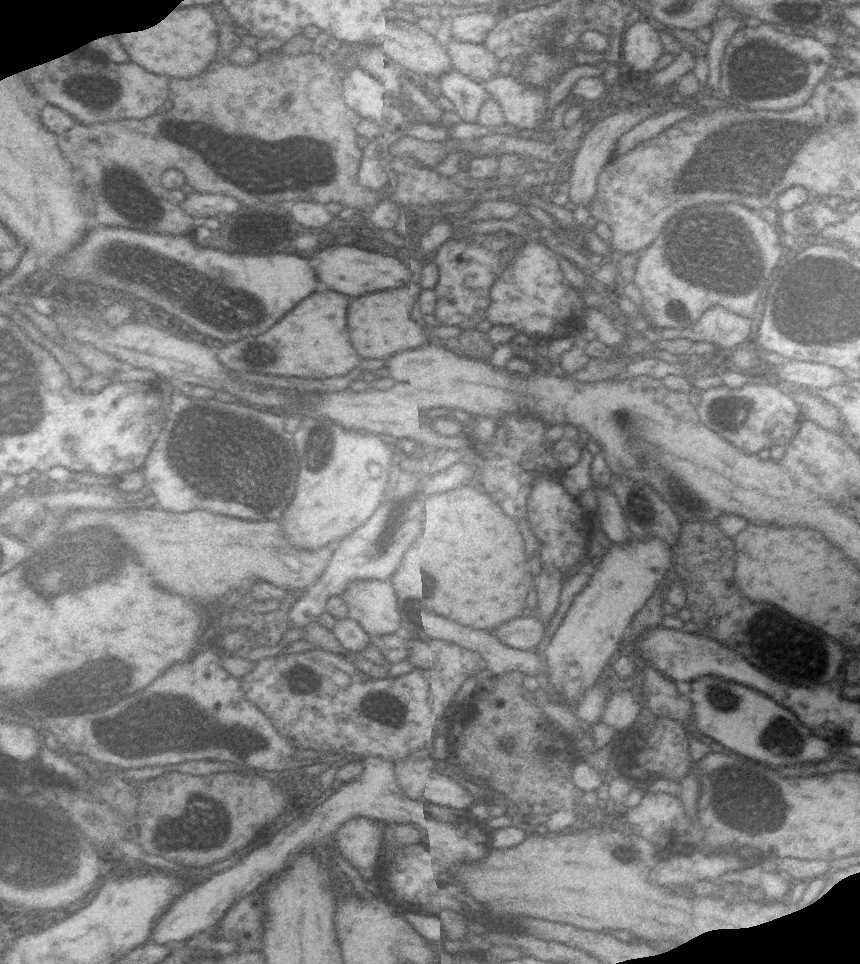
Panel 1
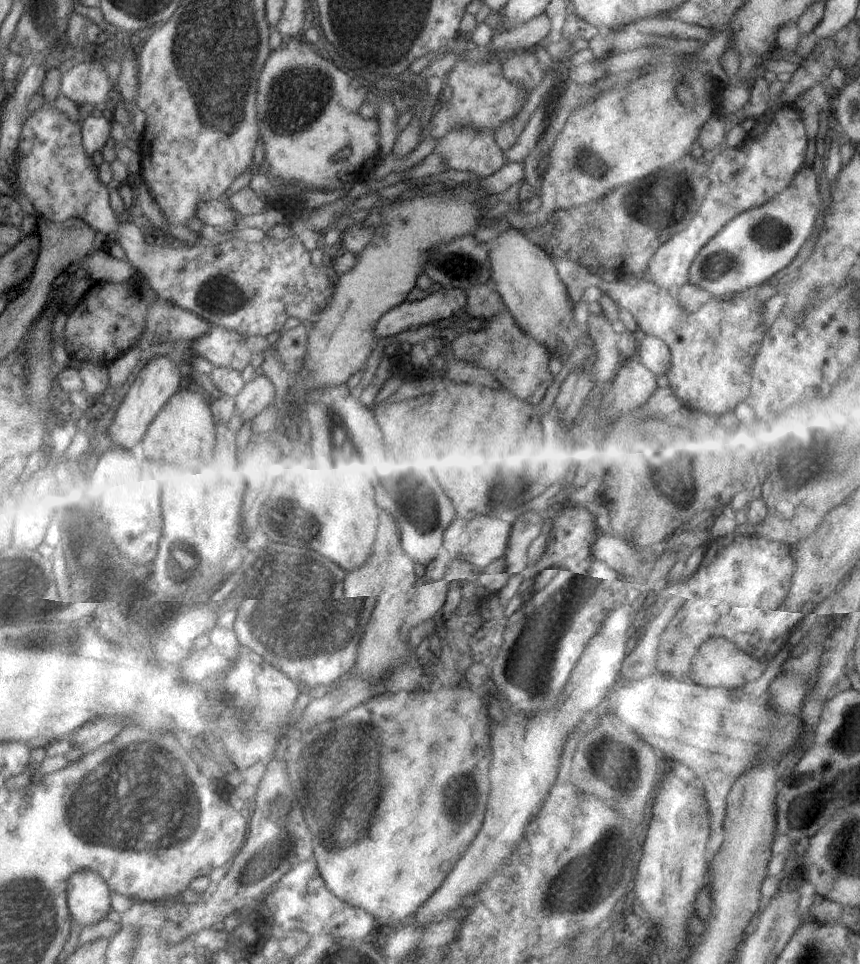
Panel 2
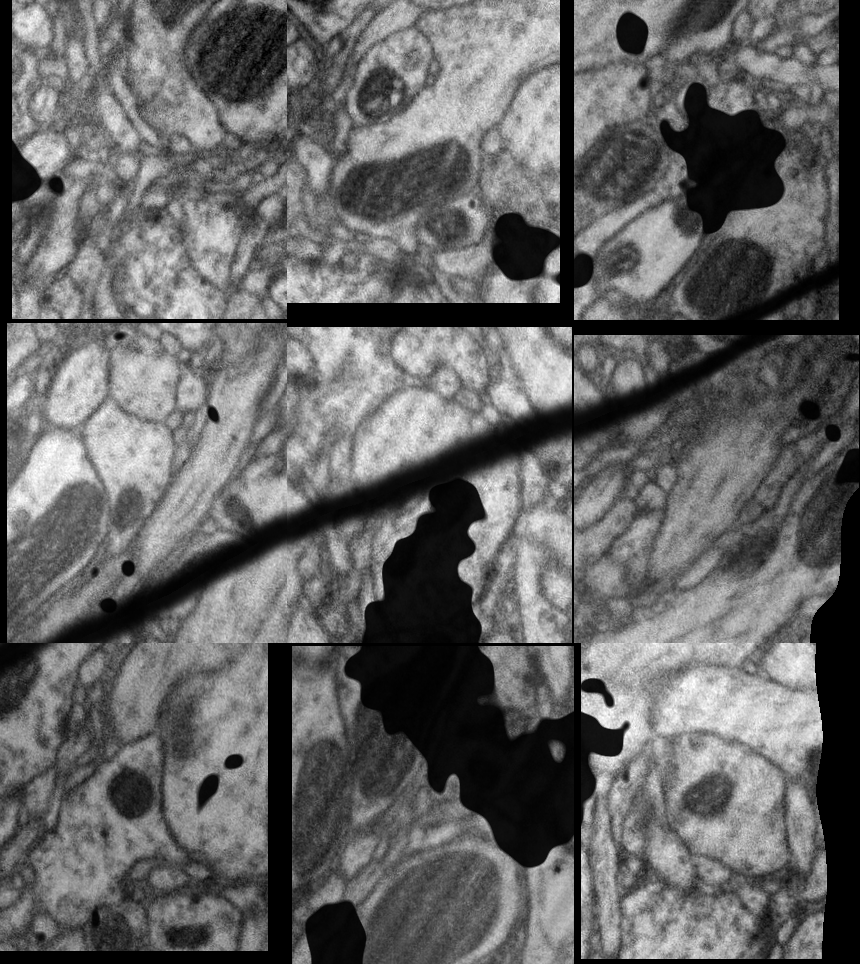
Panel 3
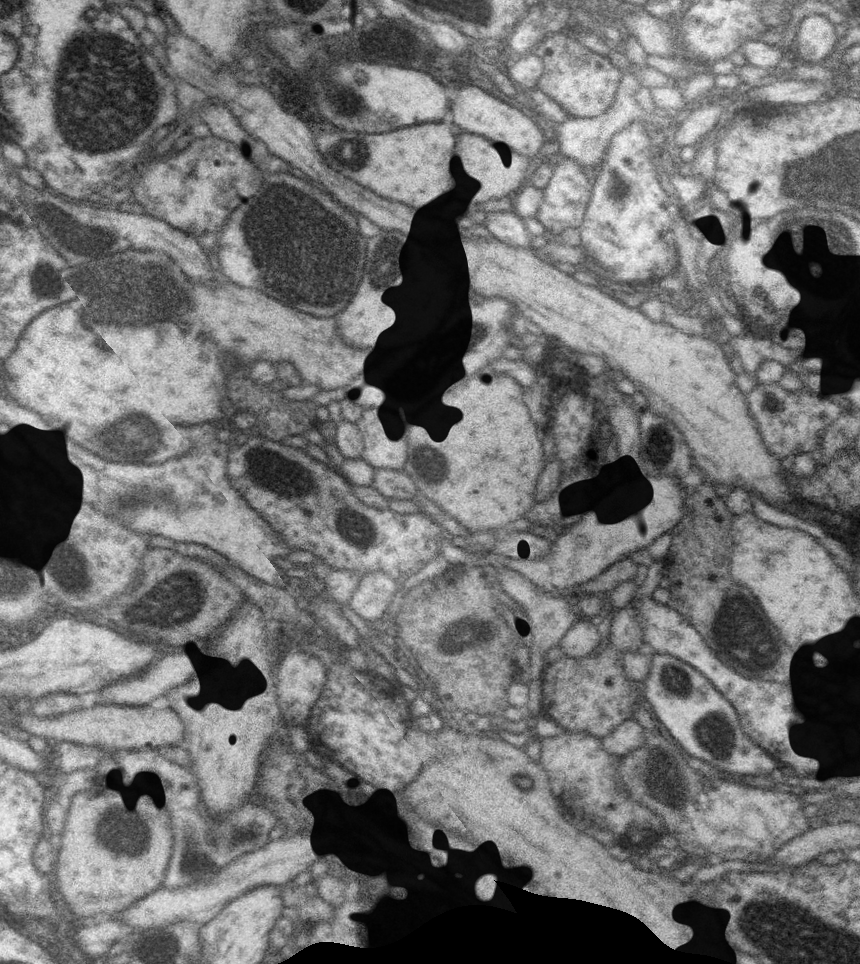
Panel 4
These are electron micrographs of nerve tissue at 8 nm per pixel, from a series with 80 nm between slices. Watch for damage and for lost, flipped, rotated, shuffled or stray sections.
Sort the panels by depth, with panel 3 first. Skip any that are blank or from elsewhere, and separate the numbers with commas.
3, 1, 4, 2

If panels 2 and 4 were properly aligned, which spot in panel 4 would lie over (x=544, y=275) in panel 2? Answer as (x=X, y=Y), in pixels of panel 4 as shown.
(x=658, y=517)

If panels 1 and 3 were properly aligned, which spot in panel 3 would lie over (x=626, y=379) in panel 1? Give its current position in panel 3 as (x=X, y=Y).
(x=306, y=176)

